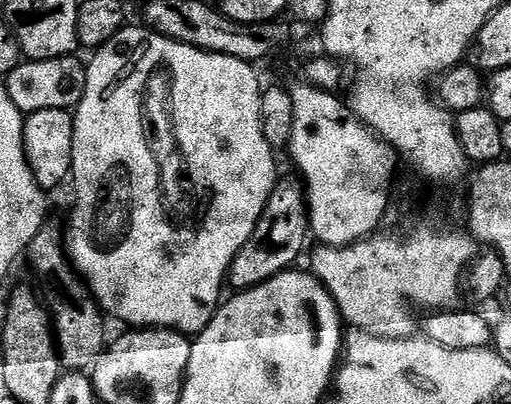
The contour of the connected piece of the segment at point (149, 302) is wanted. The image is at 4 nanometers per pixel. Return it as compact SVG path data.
M126 25L107 44L92 55L85 66L87 84L83 100L75 107L73 117L73 211L63 234L63 249L73 269L83 279L90 295L106 315L114 314L129 328L160 328L178 330L186 336L196 336L207 328L222 305L221 289L226 289L229 269L235 256L247 244L263 208L279 181L275 152L267 144L261 127L261 95L263 85L250 63L235 60L235 56L213 54L187 44L179 44L162 34L155 34L144 25Z

